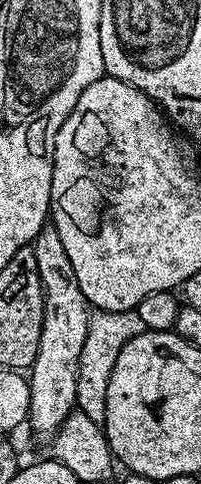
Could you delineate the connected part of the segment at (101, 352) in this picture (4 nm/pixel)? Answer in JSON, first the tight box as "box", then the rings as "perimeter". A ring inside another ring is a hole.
{"box":[76,311,146,426],"perimeter":[[[135,311],[127,313],[90,312],[87,323],[87,339],[83,339],[83,351],[79,359],[76,408],[87,415],[87,419],[95,419],[95,423],[99,426],[105,424],[107,383],[111,379],[115,359],[119,359],[119,351],[123,351],[123,347],[131,339],[135,339],[135,335],[144,332],[146,332],[146,327],[143,319],[139,319],[139,315]]]}

